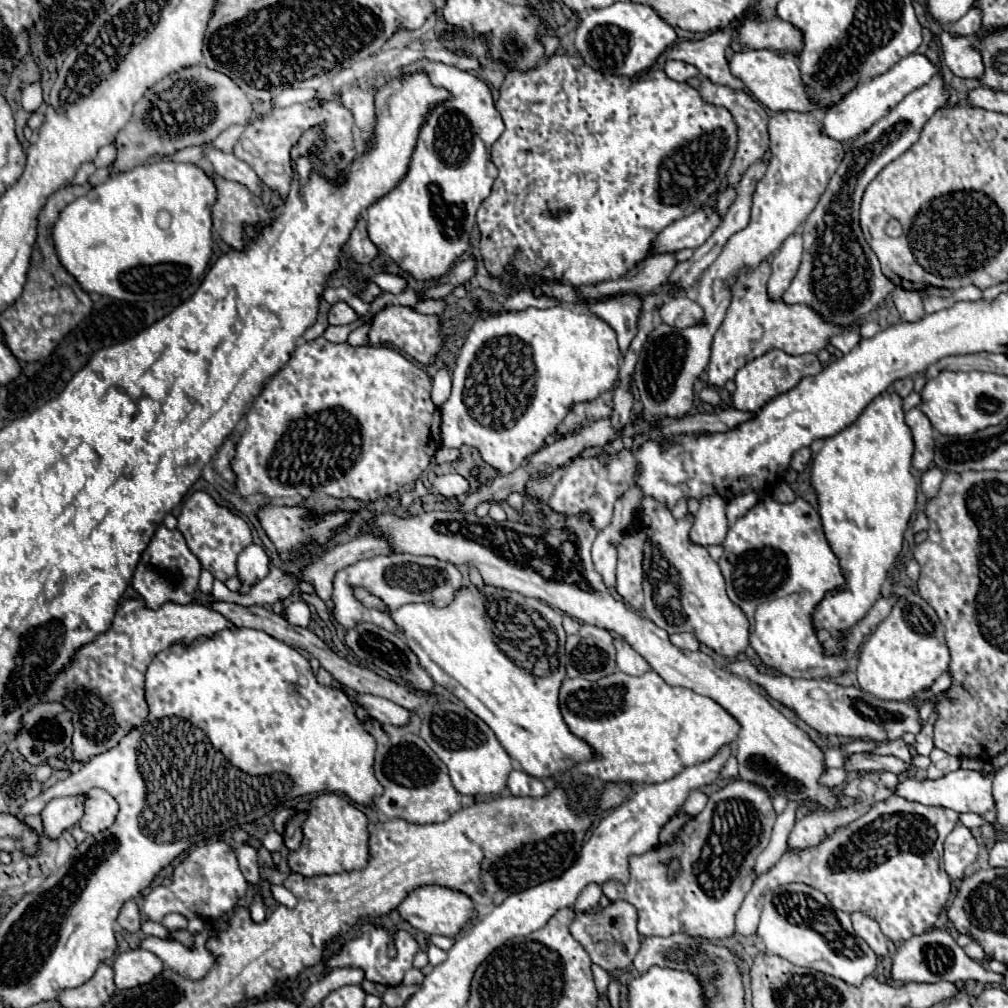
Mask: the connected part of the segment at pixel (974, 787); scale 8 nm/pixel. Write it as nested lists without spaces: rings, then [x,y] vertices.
[[[957,769],[937,781],[931,779],[905,779],[897,785],[897,795],[903,795],[909,801],[919,801],[923,805],[941,805],[947,809],[953,809],[957,813],[965,813],[965,811],[973,811],[973,813],[987,813],[991,809],[995,809],[995,799],[991,795],[991,773],[985,775],[981,771],[967,771],[967,769]]]

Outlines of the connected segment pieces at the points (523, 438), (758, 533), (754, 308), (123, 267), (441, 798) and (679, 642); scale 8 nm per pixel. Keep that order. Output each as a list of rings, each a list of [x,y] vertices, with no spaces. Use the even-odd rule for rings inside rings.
[[[557,305],[557,307],[549,307],[549,309],[533,309],[531,307],[531,309],[525,309],[519,313],[491,313],[491,315],[479,313],[479,317],[457,357],[457,365],[453,369],[453,391],[451,391],[449,399],[439,407],[439,411],[451,411],[451,437],[447,437],[447,445],[457,447],[457,449],[461,445],[475,447],[491,467],[495,467],[497,471],[507,475],[507,473],[515,471],[515,467],[523,465],[529,455],[533,455],[535,451],[539,451],[543,447],[545,437],[553,435],[557,425],[569,413],[569,407],[573,407],[575,403],[597,399],[601,393],[605,393],[613,387],[617,373],[619,373],[619,359],[621,359],[621,353],[617,347],[615,331],[601,317],[585,313],[581,309],[571,309],[571,305]]]
[[[771,497],[761,499],[743,519],[737,519],[721,543],[723,555],[719,559],[721,573],[727,583],[729,599],[743,609],[749,619],[749,645],[761,657],[767,667],[777,669],[789,677],[805,677],[805,679],[819,679],[819,677],[837,677],[847,669],[849,659],[857,653],[857,647],[889,613],[897,597],[881,597],[869,611],[865,619],[861,619],[847,635],[845,635],[845,655],[825,655],[821,643],[815,637],[811,613],[815,605],[825,597],[827,591],[843,585],[843,575],[839,569],[839,561],[831,551],[819,521],[819,513],[801,497],[793,503],[779,503]]]
[[[763,261],[759,263],[759,267],[741,273],[731,285],[731,303],[711,345],[711,359],[707,365],[707,377],[711,385],[723,387],[727,381],[735,377],[735,373],[747,361],[771,349],[781,349],[789,355],[819,353],[829,343],[831,335],[843,333],[841,327],[823,321],[807,305],[785,305],[783,301],[769,301],[767,297],[769,275],[771,267],[767,261]]]
[[[159,161],[159,163],[149,163],[149,165],[137,165],[127,173],[121,173],[117,177],[111,177],[109,181],[93,187],[87,195],[77,197],[73,203],[69,203],[61,213],[59,219],[53,227],[53,239],[55,239],[55,247],[57,247],[57,255],[61,259],[61,265],[77,279],[77,283],[87,291],[87,293],[101,293],[119,301],[155,301],[155,299],[167,299],[171,295],[181,293],[185,287],[193,285],[195,281],[199,281],[199,277],[205,273],[209,259],[213,255],[213,221],[211,221],[211,207],[217,199],[217,187],[213,177],[209,177],[203,169],[199,169],[193,163],[177,163],[177,161]],[[167,211],[171,215],[171,225],[163,227],[159,225],[159,215]]]
[[[411,711],[411,723],[407,727],[383,727],[383,723],[369,719],[363,721],[365,731],[375,739],[375,777],[383,785],[383,795],[375,797],[373,803],[385,817],[399,817],[415,825],[443,823],[455,811],[473,805],[473,797],[465,797],[455,791],[449,781],[445,763],[433,753],[433,749],[419,737],[421,719],[417,711]]]
[[[675,633],[675,635],[669,635],[671,643],[679,649],[691,649],[691,651],[699,651],[699,639],[691,633]]]

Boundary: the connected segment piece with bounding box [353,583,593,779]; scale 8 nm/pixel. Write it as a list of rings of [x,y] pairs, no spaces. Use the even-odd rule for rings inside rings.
[[[473,583],[459,587],[447,607],[435,607],[433,603],[407,603],[391,611],[379,597],[371,595],[363,587],[353,587],[353,595],[365,607],[391,615],[409,649],[419,657],[419,663],[427,669],[433,681],[453,693],[469,711],[483,719],[493,729],[505,751],[519,761],[531,777],[541,779],[553,773],[563,773],[575,763],[593,757],[591,747],[567,729],[557,707],[559,687],[565,679],[565,631],[561,625],[561,615],[547,603],[491,585],[477,589]]]

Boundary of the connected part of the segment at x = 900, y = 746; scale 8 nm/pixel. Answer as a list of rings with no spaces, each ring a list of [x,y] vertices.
[[[899,739],[899,741],[895,741],[895,743],[891,743],[891,745],[877,745],[873,751],[869,751],[871,755],[899,755],[903,761],[907,761],[907,763],[911,763],[911,753],[909,753],[909,749],[907,749],[907,745]]]

